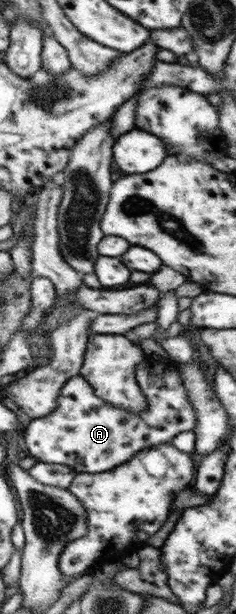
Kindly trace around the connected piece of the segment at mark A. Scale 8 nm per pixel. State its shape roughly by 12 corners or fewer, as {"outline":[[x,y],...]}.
{"outline":[[145,354],[146,409],[83,376],[24,437],[39,462],[101,473],[193,430],[180,363]]}

